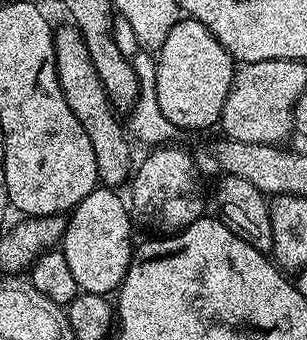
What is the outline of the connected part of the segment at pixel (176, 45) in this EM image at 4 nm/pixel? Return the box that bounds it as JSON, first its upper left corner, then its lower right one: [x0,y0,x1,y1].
[155,18,235,132]

